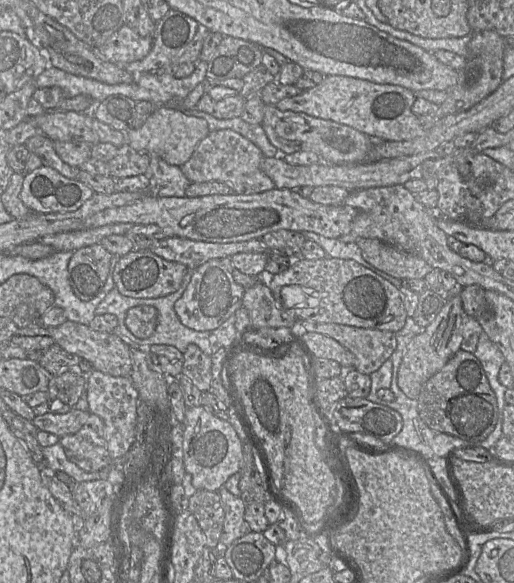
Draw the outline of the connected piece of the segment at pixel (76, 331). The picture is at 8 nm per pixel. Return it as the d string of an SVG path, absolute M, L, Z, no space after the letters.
M68 320L60 326L47 329L50 330L56 345L70 354L83 358L91 364L94 370L114 377L130 377L132 347L114 333L94 331L87 325Z

